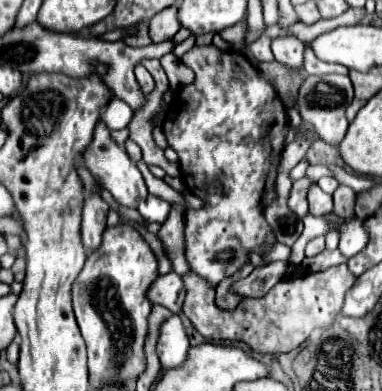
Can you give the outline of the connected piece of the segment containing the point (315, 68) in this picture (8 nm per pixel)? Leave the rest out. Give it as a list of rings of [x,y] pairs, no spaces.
[[[306,46],[304,50],[304,72],[306,74],[330,74],[330,72],[336,72],[336,74],[348,74],[348,68],[346,66],[340,66],[340,64],[332,64],[332,62],[320,62],[320,58],[316,58],[316,54],[312,54],[312,48]]]

